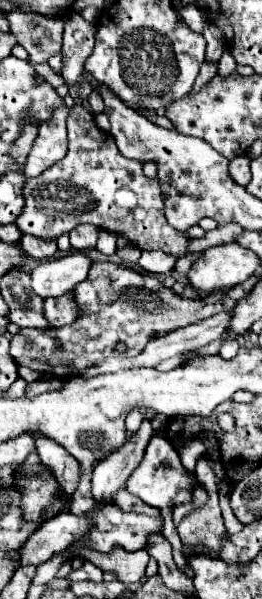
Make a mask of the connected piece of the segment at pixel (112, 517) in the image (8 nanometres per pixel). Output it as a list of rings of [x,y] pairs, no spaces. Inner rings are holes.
[[[105,505],[105,509],[97,509],[97,513],[81,513],[73,515],[71,511],[59,513],[55,519],[41,525],[21,549],[21,565],[41,565],[49,561],[53,555],[63,553],[69,545],[75,543],[89,543],[91,549],[99,553],[109,553],[113,547],[121,547],[125,551],[139,551],[147,549],[147,537],[153,533],[163,533],[163,519],[149,517],[139,513],[125,513],[117,505]]]

